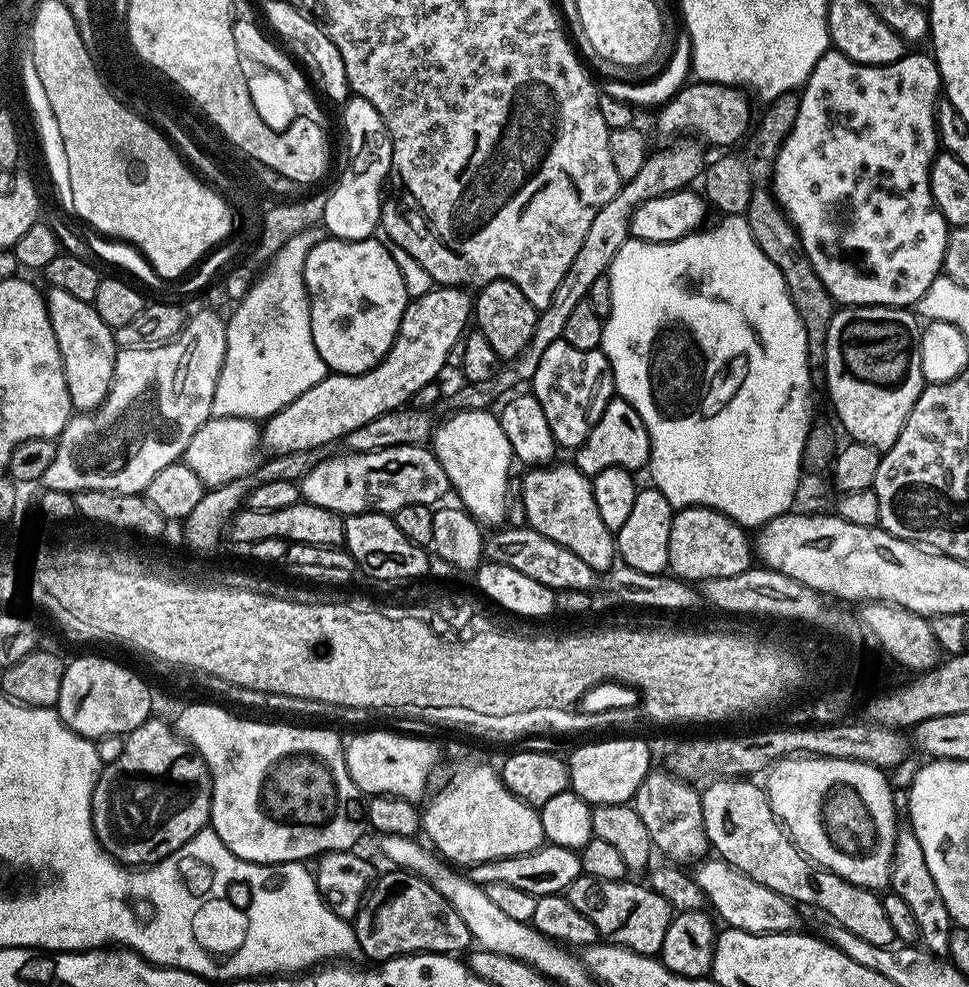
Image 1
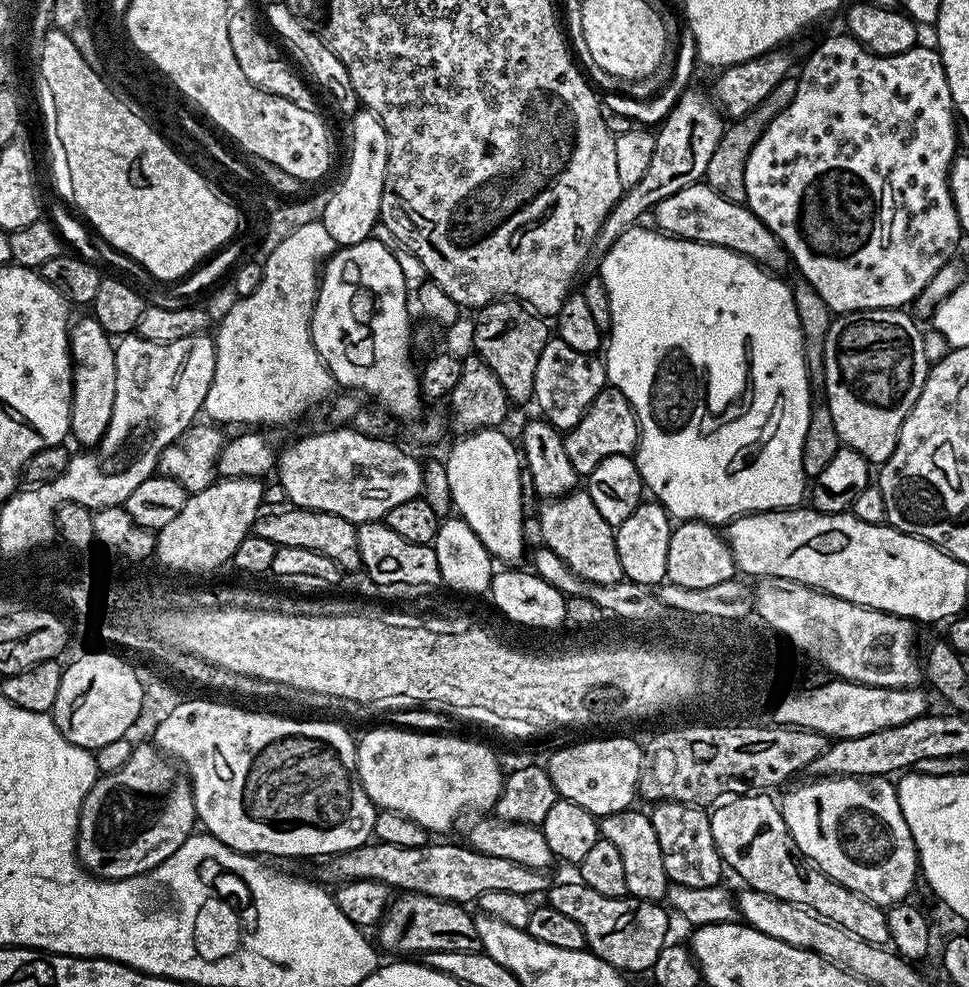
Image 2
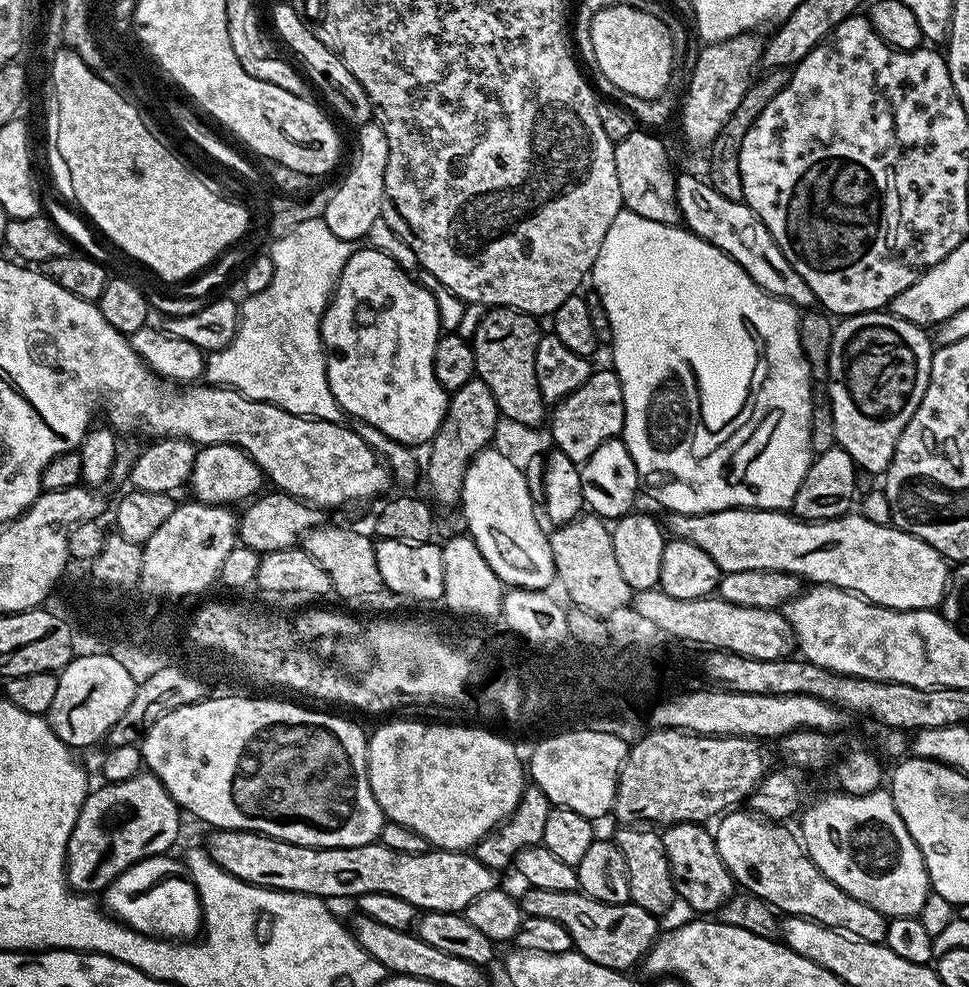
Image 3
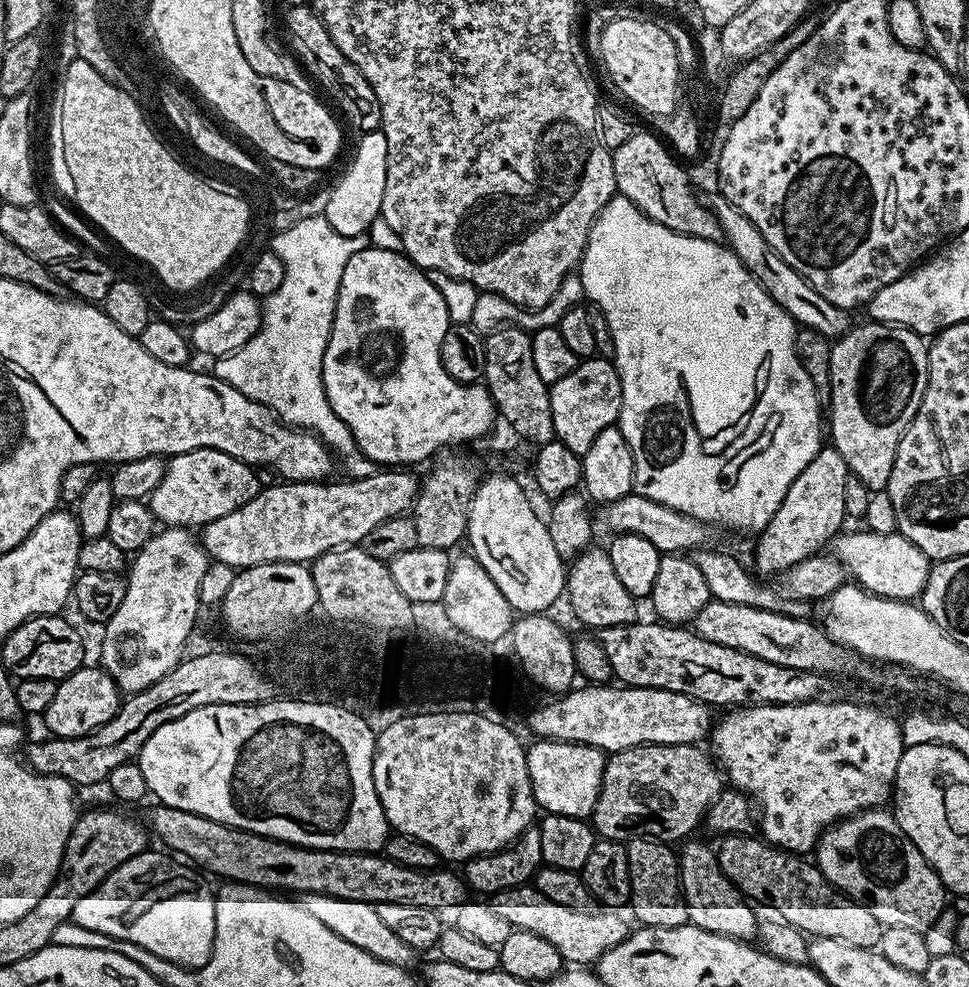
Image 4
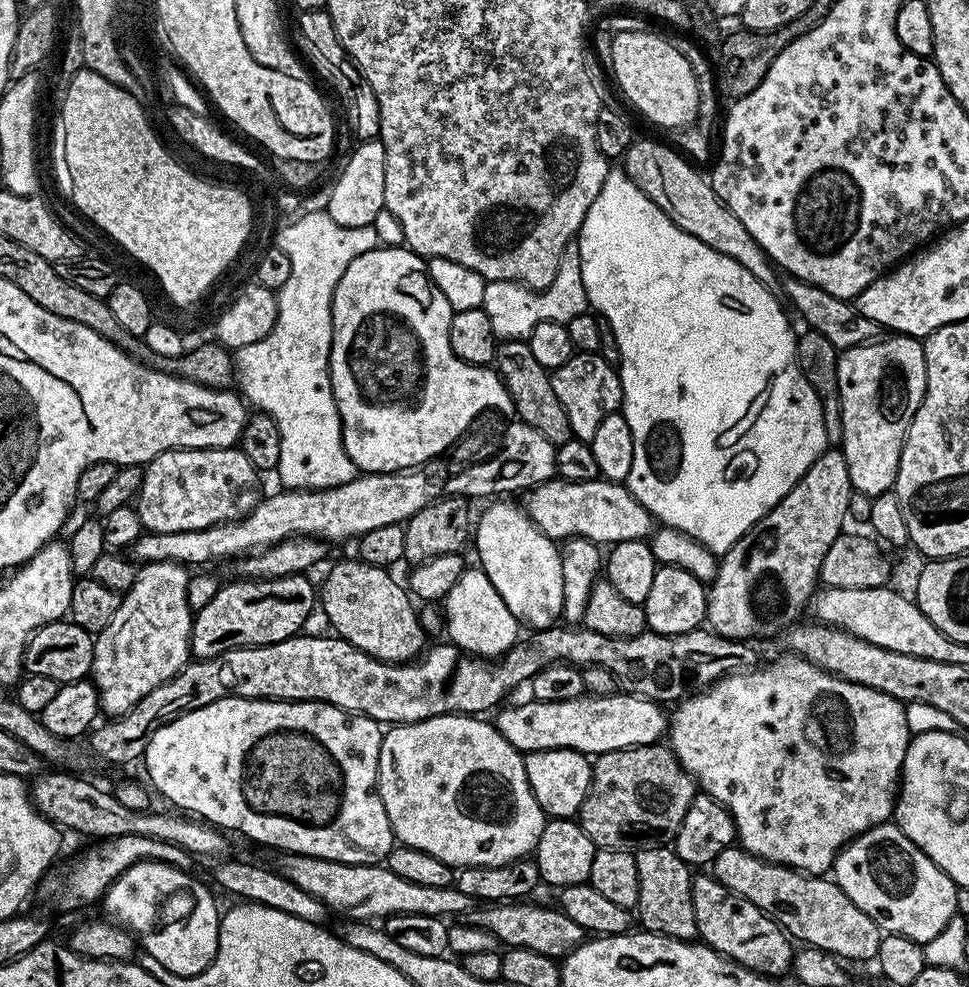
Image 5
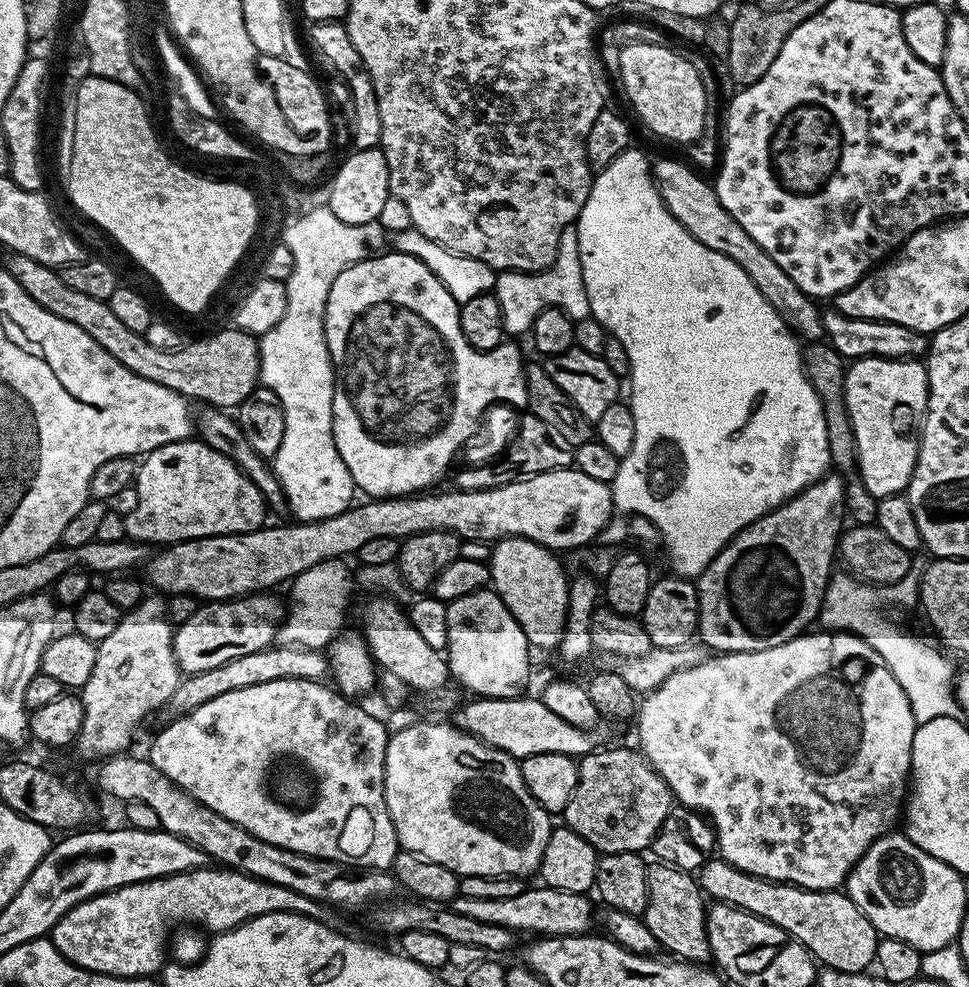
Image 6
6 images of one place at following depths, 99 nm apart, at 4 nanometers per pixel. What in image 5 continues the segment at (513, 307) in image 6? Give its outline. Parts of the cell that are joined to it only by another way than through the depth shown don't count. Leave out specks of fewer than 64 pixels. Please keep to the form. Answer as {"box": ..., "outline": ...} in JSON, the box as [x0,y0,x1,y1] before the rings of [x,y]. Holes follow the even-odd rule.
{"box":[482,240,589,340],"outline":[[[573,240],[567,244],[560,259],[558,274],[548,288],[536,291],[515,280],[487,281],[482,309],[486,312],[497,339],[526,340],[538,322],[552,320],[559,324],[568,324],[571,318],[586,312],[589,306],[582,281],[581,250],[579,243]]]}

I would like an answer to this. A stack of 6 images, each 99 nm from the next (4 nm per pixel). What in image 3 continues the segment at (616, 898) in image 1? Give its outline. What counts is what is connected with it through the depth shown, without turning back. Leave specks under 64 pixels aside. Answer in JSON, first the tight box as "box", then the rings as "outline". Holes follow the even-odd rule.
{"box":[522,888,657,970],"outline":[[[528,888],[522,896],[522,907],[525,916],[534,918],[551,918],[554,922],[562,922],[572,939],[572,947],[581,952],[590,962],[598,962],[598,966],[606,966],[617,970],[630,970],[641,963],[647,956],[652,943],[657,938],[657,913],[642,910],[642,906],[631,902],[611,904],[598,902],[585,892],[566,890],[538,890]]]}

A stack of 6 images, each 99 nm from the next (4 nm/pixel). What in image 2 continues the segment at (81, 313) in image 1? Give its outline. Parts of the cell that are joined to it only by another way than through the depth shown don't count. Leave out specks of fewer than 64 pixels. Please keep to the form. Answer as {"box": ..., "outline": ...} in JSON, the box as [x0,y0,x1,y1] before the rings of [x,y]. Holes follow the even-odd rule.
{"box":[68,314,118,446],"outline":[[[85,314],[80,321],[71,325],[68,333],[68,352],[72,356],[72,405],[70,406],[70,436],[80,446],[99,445],[106,434],[106,426],[110,426],[110,418],[114,414],[114,394],[118,390],[118,370],[116,369],[116,349],[113,337],[96,321],[96,317]]]}

